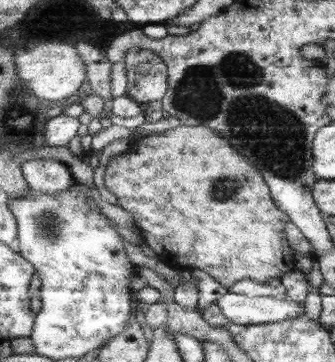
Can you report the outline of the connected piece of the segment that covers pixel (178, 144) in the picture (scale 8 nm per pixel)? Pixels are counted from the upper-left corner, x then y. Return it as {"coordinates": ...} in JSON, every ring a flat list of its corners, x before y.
{"coordinates":[[180,124,175,129,167,130,164,133,152,133,145,137,138,137,126,151,114,155,108,161,105,167,104,184,107,190,117,198,119,206,132,214,135,228,139,231,145,243,156,252,156,256,166,264,170,264,170,266,189,270,193,268,205,270,226,288,232,288,240,280,246,279,266,284,268,280,281,279,286,273,296,270,294,266,296,266,297,253,290,246,286,234,286,225,291,221,289,214,286,214,286,211,283,211,273,199,269,184,266,184,266,180,262,176,262,171,258,170,258,167,226,137,223,137,218,131,208,128,208,126]]}

